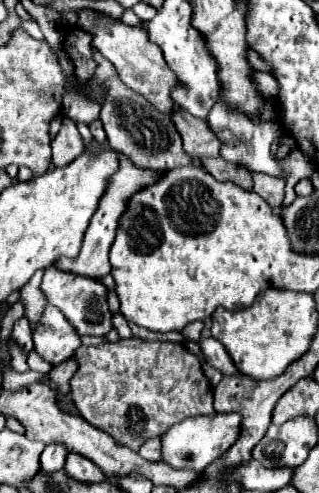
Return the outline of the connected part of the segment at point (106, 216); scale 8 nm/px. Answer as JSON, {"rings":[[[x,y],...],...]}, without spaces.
{"rings":[[[126,155],[118,157],[118,171],[110,177],[112,181],[108,183],[108,191],[104,191],[104,199],[98,203],[98,211],[94,213],[94,217],[90,219],[90,225],[86,229],[86,235],[84,235],[84,245],[82,245],[82,251],[78,255],[78,259],[74,259],[74,263],[70,263],[70,259],[62,259],[62,263],[58,263],[60,269],[64,271],[70,271],[70,273],[76,273],[76,275],[82,275],[82,277],[104,277],[110,273],[112,265],[108,261],[108,251],[114,243],[114,235],[116,235],[116,229],[118,229],[118,221],[122,217],[122,213],[126,211],[128,207],[128,201],[130,201],[130,195],[142,191],[144,187],[150,187],[154,185],[162,175],[164,171],[150,171],[150,169],[140,169],[136,167]]]}

